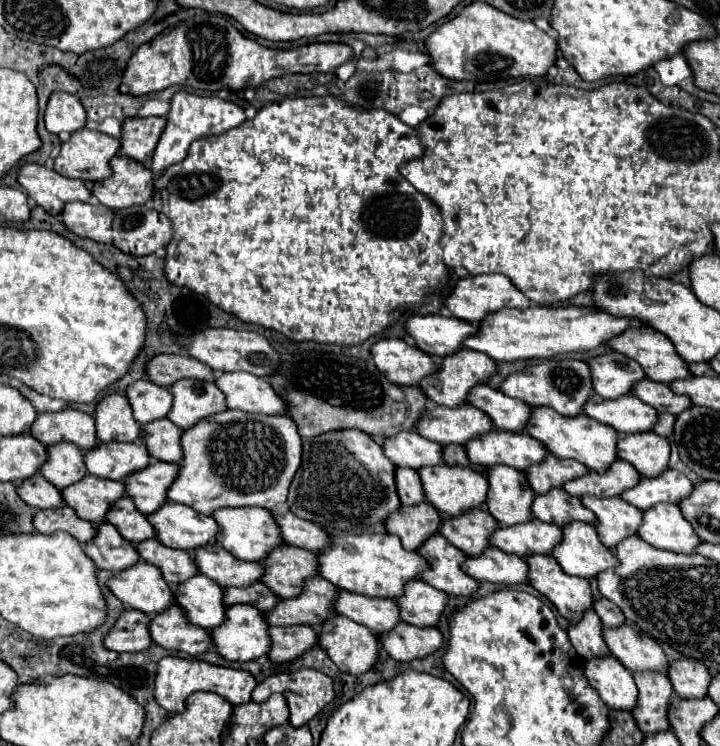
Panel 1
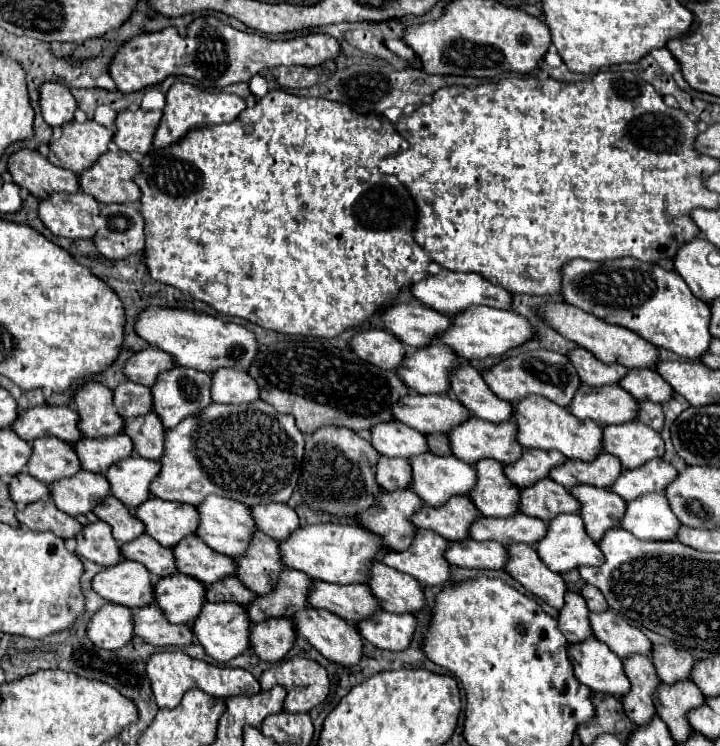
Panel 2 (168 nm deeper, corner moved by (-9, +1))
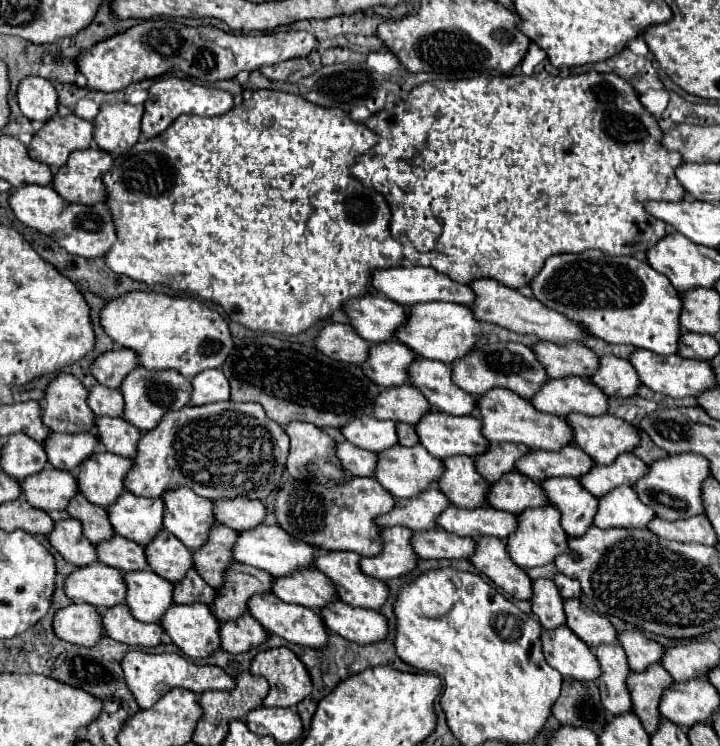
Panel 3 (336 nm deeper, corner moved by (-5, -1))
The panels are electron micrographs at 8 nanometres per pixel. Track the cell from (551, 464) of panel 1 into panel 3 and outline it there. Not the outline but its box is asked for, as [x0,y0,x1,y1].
[476,443,528,483]

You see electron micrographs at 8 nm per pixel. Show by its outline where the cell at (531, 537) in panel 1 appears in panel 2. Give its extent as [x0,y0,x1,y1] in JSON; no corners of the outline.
[470,513,548,547]

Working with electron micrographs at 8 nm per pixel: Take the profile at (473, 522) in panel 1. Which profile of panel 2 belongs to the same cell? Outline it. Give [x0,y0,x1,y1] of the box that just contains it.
[412,495,480,541]

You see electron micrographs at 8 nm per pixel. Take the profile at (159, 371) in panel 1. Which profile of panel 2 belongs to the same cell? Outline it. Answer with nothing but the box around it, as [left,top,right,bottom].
[124,347,176,387]

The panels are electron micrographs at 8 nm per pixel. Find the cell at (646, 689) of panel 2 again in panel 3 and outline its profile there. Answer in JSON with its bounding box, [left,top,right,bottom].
[594,645,632,715]

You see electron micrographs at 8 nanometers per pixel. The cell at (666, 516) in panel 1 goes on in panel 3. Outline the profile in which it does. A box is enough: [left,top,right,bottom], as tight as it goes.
[592,485,654,529]

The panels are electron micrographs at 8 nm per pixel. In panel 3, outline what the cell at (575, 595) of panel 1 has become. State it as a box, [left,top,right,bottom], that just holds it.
[468,537,532,599]

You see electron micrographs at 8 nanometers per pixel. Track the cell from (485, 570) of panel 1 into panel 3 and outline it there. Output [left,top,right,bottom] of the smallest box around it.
[412,529,474,559]

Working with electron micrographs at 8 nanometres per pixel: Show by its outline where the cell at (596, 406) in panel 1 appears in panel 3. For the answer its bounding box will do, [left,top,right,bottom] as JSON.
[528,375,608,417]

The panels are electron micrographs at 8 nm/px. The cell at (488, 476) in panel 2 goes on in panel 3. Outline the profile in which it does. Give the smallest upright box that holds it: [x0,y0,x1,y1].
[438,457,490,509]

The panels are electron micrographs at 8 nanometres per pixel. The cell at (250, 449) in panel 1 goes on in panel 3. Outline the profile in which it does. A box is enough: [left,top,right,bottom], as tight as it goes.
[124,403,290,501]

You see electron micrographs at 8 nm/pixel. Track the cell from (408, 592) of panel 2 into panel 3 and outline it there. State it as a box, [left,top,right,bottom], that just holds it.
[316,551,388,609]

